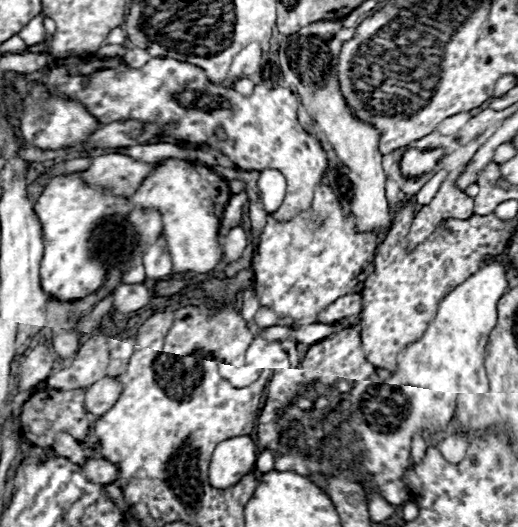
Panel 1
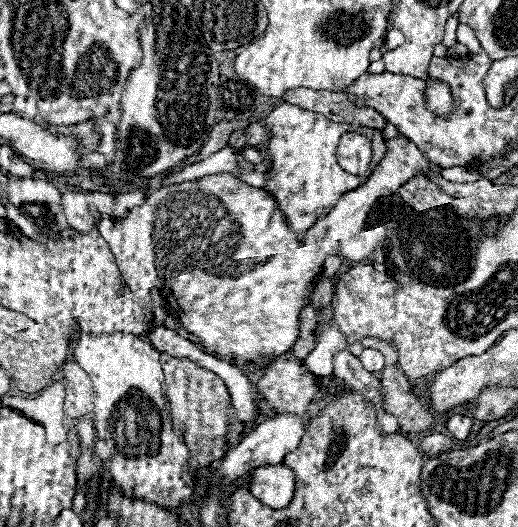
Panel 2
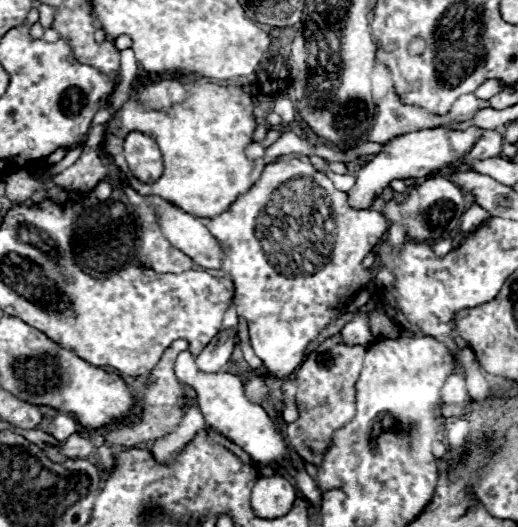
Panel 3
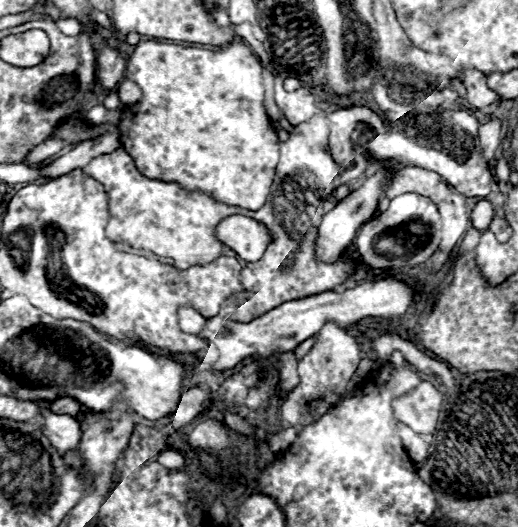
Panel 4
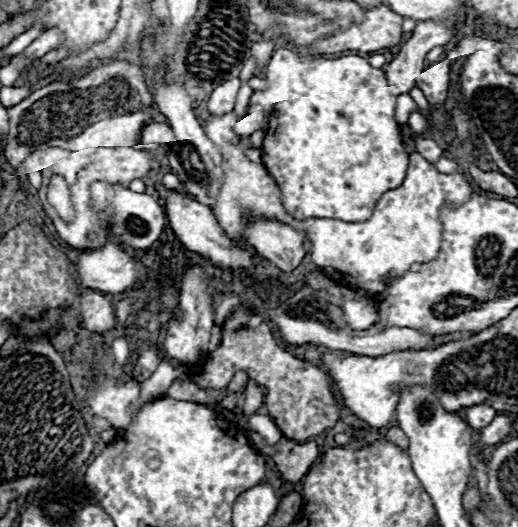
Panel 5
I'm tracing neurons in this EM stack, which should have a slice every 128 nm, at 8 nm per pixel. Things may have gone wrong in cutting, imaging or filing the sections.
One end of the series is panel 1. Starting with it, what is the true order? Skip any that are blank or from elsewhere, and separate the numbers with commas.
1, 2, 3, 4, 5

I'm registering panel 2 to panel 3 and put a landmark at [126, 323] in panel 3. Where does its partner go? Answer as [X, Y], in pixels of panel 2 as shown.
[419, 325]

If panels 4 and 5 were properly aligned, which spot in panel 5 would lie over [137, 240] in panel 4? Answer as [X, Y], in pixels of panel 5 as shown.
[404, 251]

